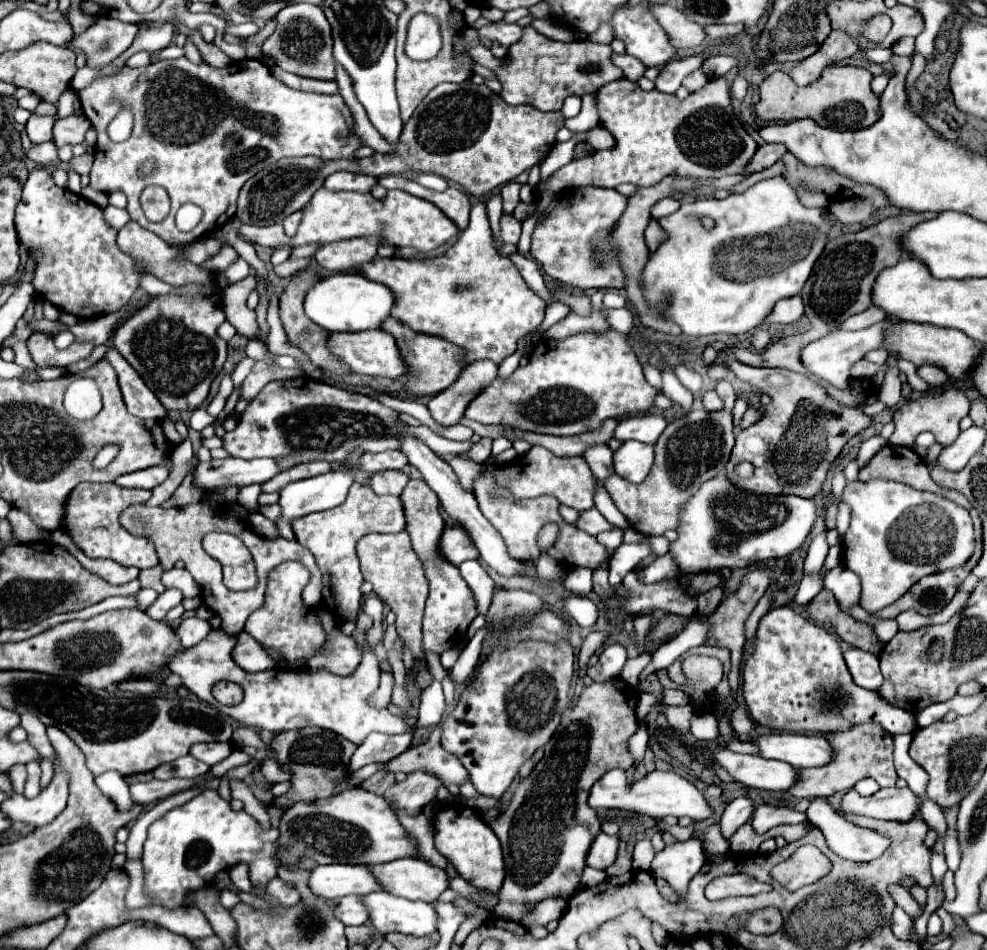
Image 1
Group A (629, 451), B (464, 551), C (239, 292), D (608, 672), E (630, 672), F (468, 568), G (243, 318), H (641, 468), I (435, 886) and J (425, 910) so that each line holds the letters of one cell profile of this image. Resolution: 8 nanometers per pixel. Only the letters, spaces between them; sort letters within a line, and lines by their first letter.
A H
B
C G
D
E
F
I
J

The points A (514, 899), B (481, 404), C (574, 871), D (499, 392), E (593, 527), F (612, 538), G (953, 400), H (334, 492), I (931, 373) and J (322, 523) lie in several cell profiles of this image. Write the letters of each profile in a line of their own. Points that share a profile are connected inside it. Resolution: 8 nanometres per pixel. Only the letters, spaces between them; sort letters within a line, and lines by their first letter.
A C
B D
E
F
G
H
I
J

